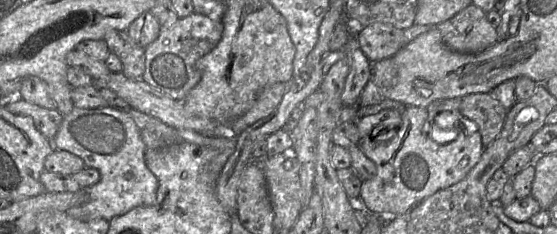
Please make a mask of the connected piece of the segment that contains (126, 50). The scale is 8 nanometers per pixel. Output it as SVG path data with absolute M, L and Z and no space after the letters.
M110 30L103 41L121 60L121 73L129 79L141 80L145 70L145 49L135 45L126 31Z

